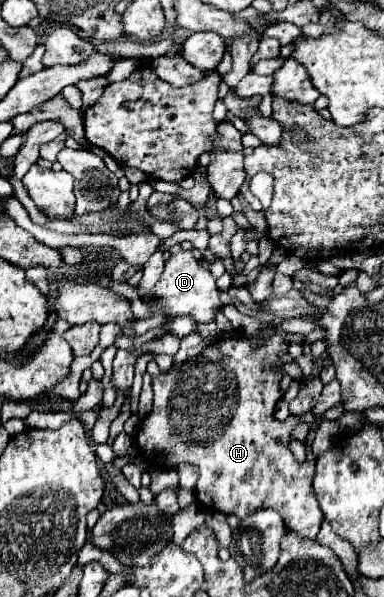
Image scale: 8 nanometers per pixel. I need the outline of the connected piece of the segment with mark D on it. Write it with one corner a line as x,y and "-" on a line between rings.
178,251
170,255
166,261
164,273
158,279
158,283
152,289
156,305
168,315
168,317
180,317
180,315
192,315
196,323
208,323
214,321
216,309
220,307
218,299
218,287
216,279
212,277
210,271
202,269
198,265
198,259
190,251

